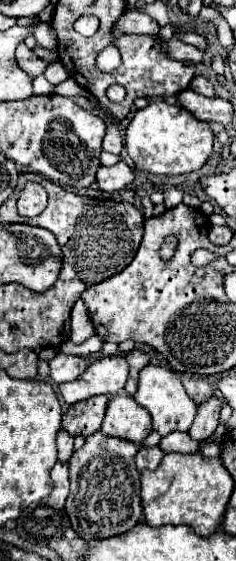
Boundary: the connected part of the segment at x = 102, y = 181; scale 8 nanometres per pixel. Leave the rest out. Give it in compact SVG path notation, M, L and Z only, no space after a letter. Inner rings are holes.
M118 162L114 166L100 166L96 173L96 183L100 190L116 192L124 190L134 182L134 170L126 162Z

